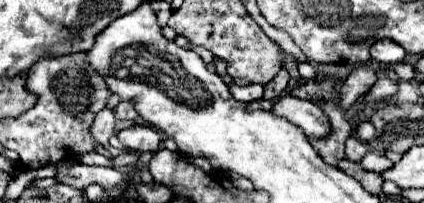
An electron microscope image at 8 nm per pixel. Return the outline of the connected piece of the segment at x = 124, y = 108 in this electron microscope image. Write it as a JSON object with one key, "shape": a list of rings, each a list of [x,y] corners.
{"shape":[[[123,101],[123,103],[119,103],[113,111],[115,111],[115,117],[117,117],[117,119],[131,119],[131,121],[137,119],[137,111],[133,109],[133,103]]]}

